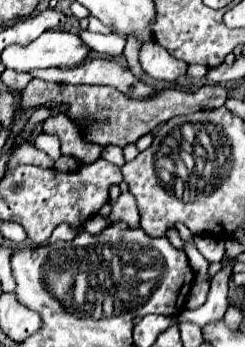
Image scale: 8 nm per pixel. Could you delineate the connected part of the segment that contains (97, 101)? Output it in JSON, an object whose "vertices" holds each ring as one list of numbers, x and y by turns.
{"vertices":[[31,80,27,88,21,92,21,108,65,104,67,116,75,120,85,140,99,146,115,144,123,148,127,144,137,142,141,136,153,132,159,124,167,122,173,116,183,116,183,114,207,110,207,108,219,108,225,104,227,96,229,96,229,88,207,84,195,92,161,90,149,98,133,100,113,86,63,86,63,84,53,84,45,80]]}

